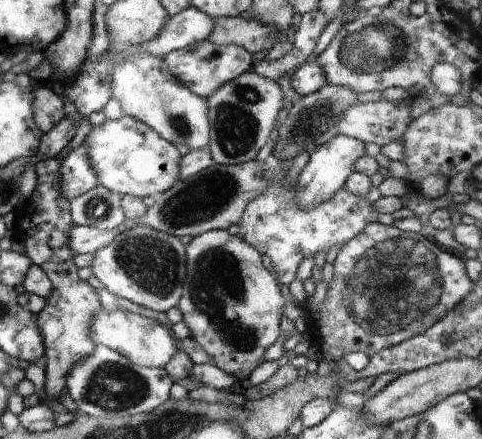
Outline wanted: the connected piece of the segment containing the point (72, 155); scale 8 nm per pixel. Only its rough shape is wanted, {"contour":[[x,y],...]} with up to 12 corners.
{"contour":[[86,141],[63,155],[69,201],[99,184]]}

